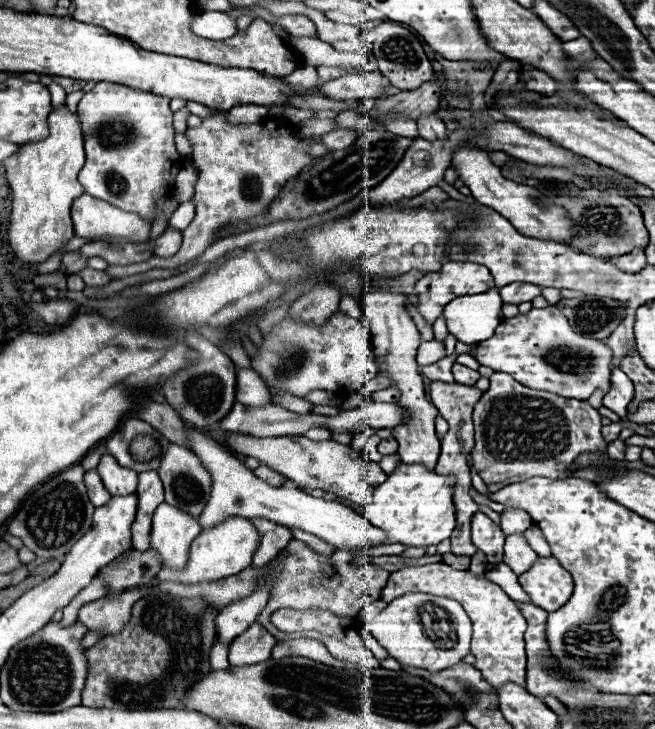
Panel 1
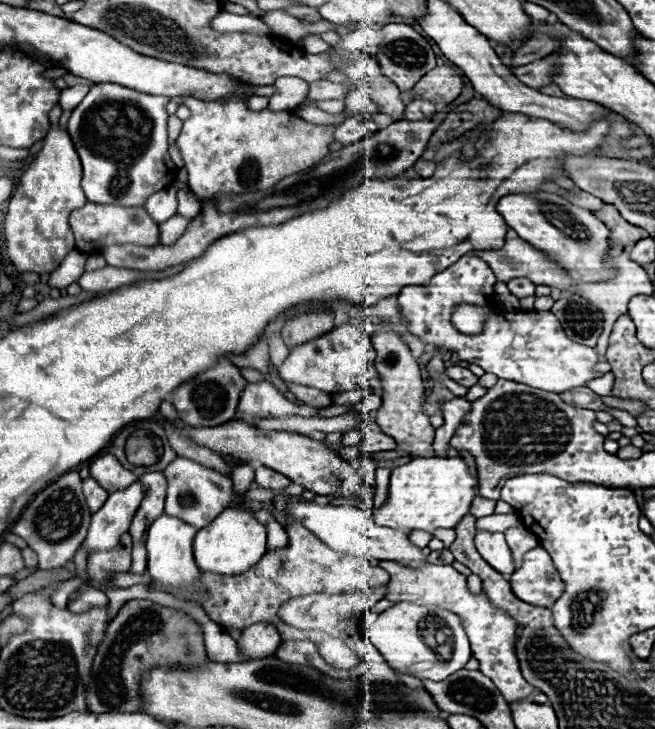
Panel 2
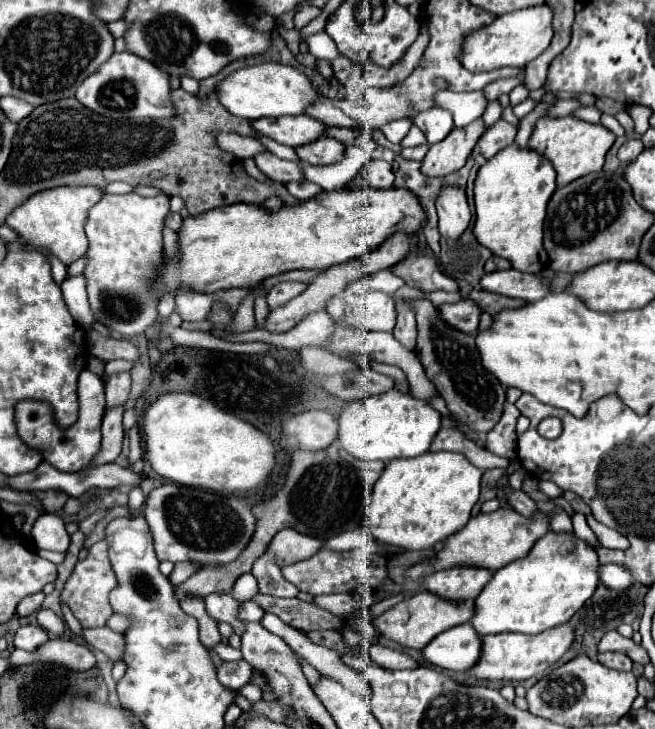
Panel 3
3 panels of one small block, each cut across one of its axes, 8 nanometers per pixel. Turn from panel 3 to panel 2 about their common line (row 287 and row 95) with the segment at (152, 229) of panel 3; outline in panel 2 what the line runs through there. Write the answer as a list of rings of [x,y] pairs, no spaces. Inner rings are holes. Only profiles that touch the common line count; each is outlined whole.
[[[94,84],[86,98],[72,110],[68,120],[68,132],[82,160],[82,188],[86,198],[96,204],[118,204],[118,206],[144,206],[146,200],[170,186],[176,178],[178,168],[168,154],[168,130],[166,130],[166,104],[170,98],[142,94],[120,84]]]

